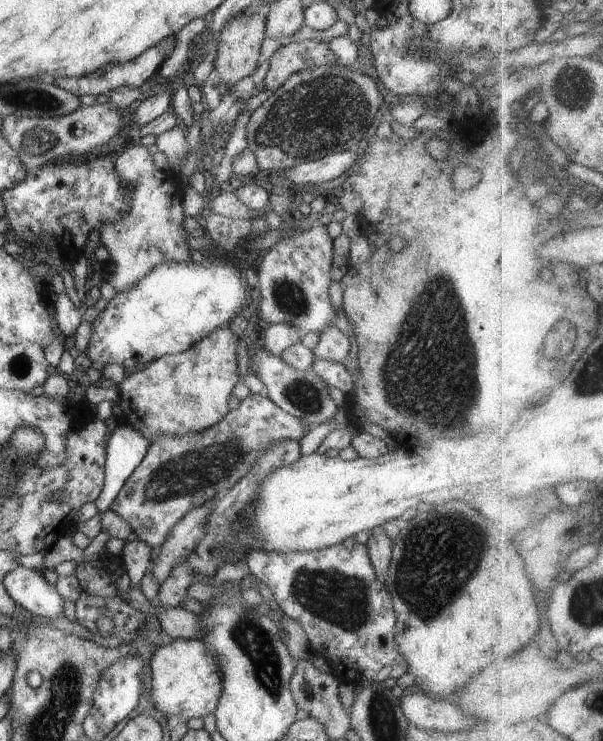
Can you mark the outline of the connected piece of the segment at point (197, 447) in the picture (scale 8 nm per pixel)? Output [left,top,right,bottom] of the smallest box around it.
[110,392,310,547]

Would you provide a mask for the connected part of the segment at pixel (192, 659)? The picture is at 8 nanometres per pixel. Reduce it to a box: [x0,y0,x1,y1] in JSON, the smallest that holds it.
[149,639,221,718]

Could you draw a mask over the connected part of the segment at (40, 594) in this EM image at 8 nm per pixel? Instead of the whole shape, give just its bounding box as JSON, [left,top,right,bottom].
[2,565,64,618]

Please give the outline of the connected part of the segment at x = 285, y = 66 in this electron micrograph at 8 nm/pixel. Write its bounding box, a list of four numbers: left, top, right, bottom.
[263,39,340,90]

